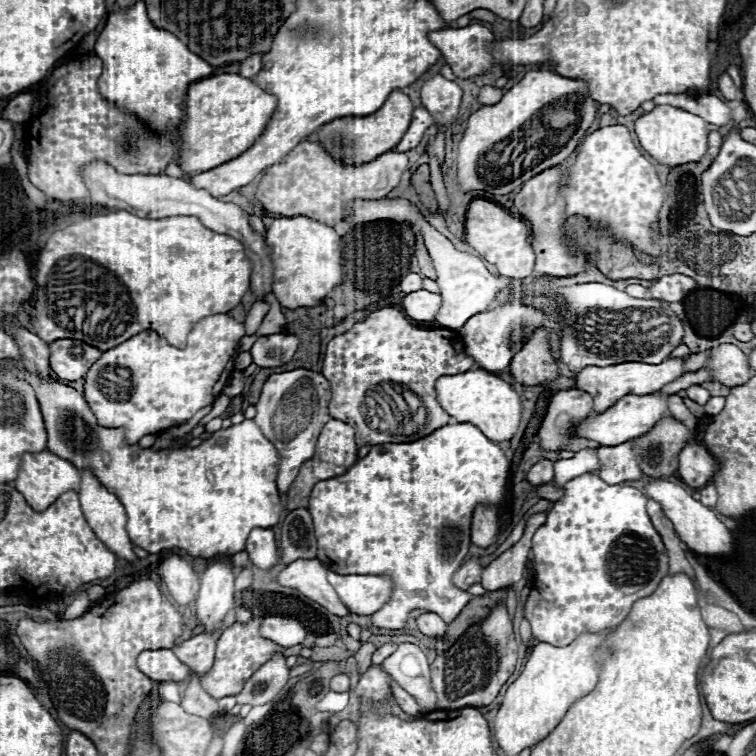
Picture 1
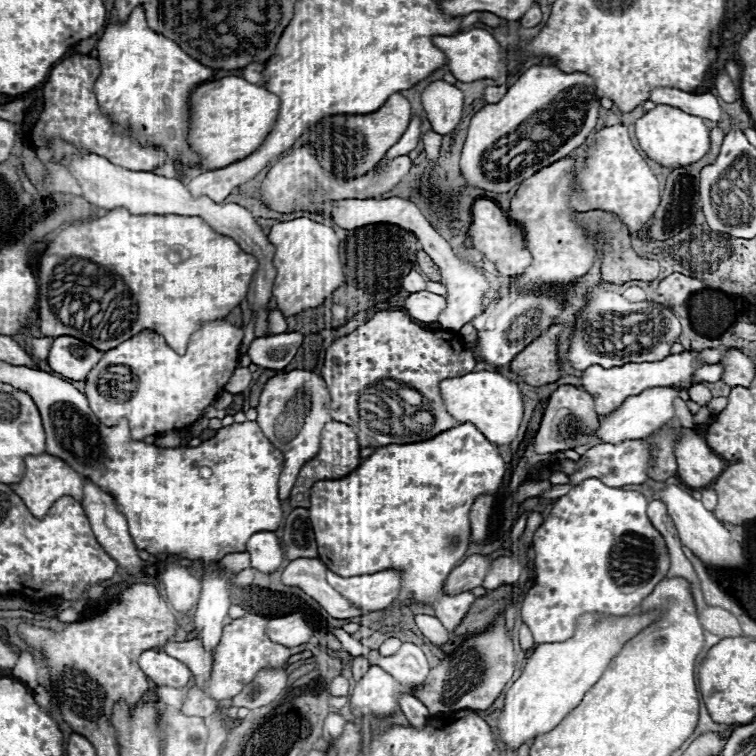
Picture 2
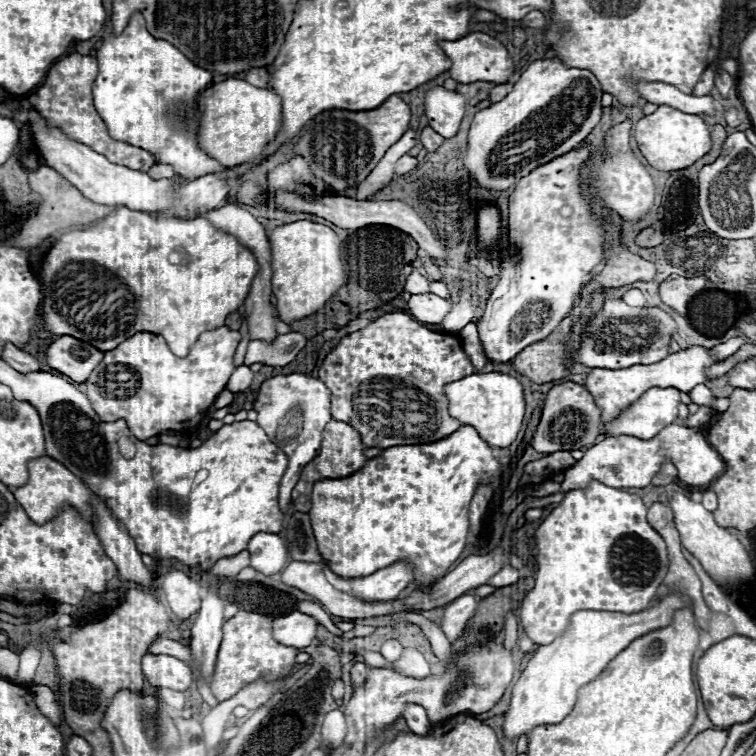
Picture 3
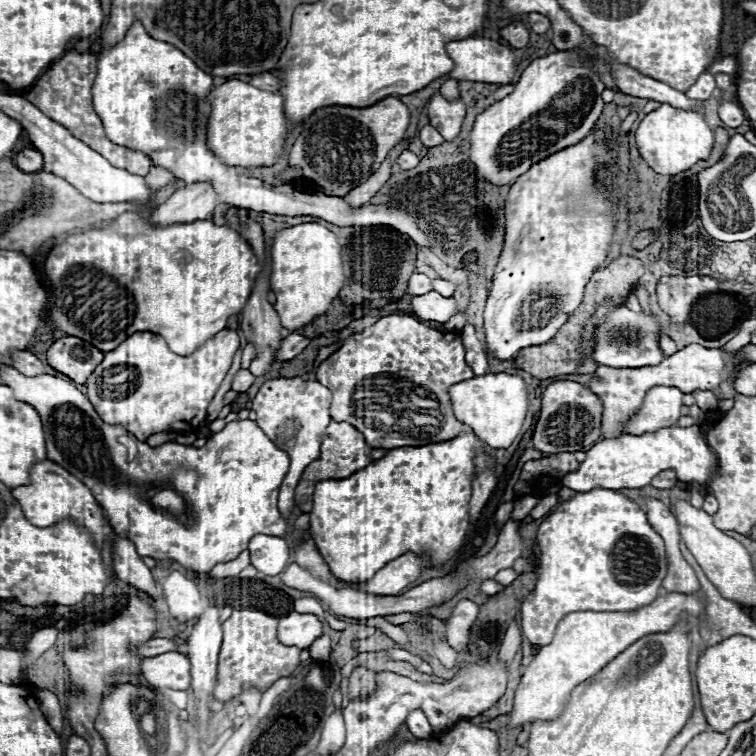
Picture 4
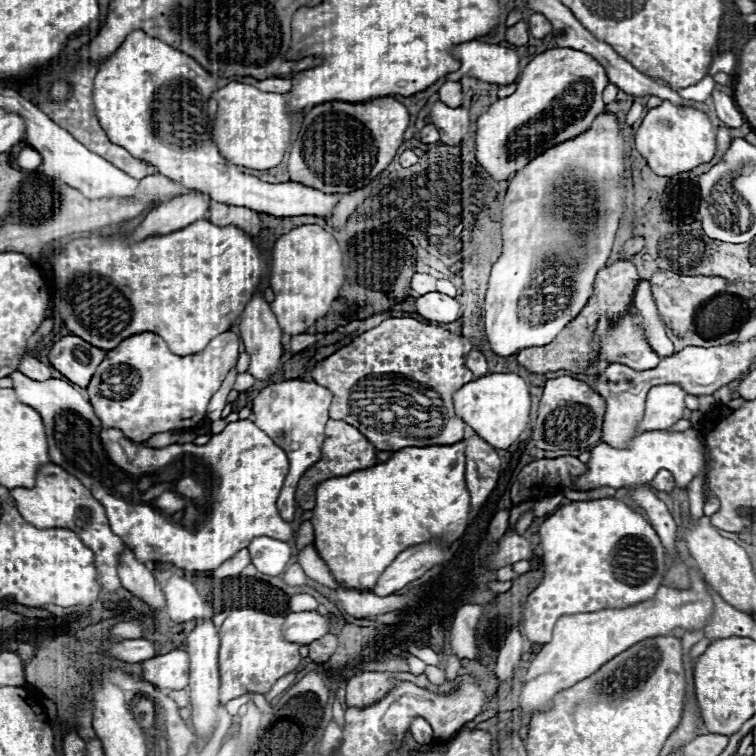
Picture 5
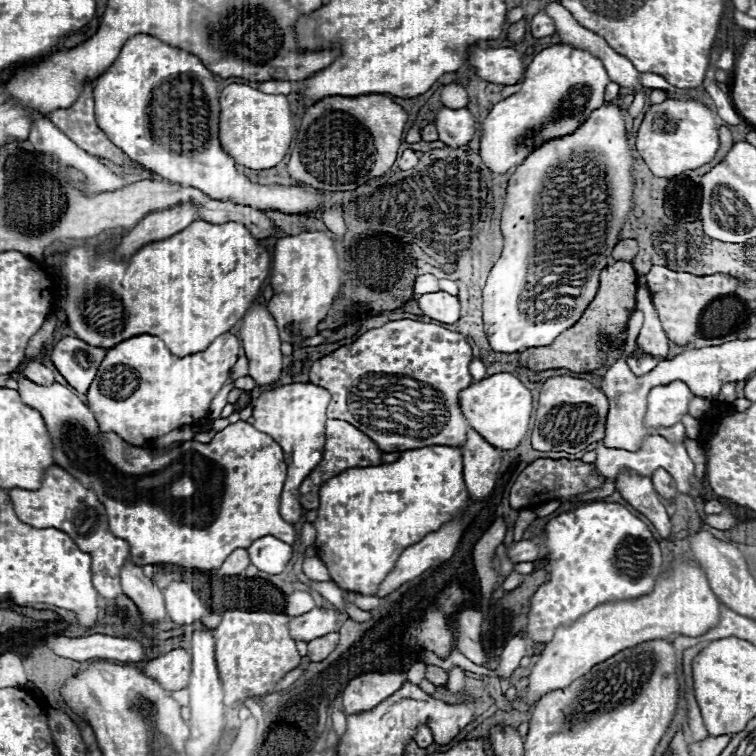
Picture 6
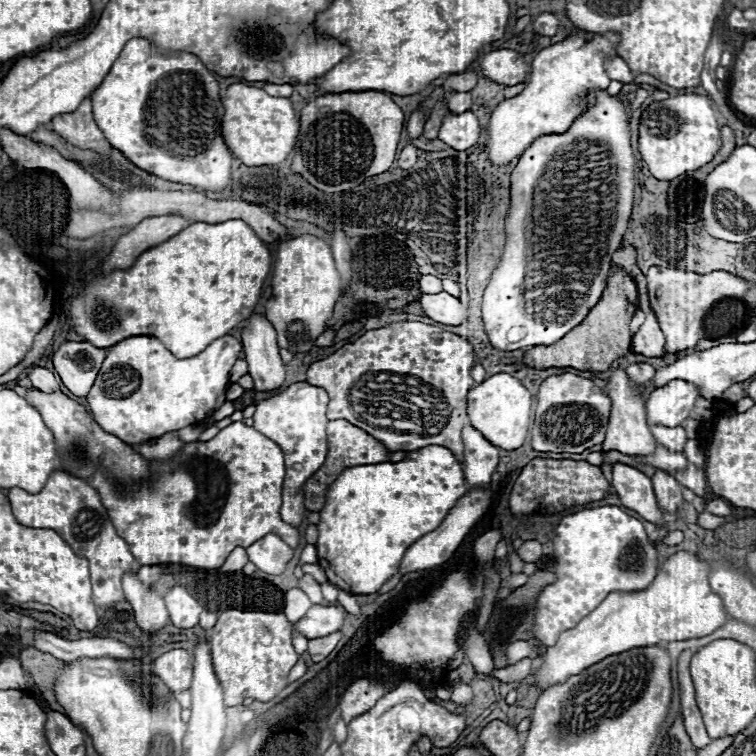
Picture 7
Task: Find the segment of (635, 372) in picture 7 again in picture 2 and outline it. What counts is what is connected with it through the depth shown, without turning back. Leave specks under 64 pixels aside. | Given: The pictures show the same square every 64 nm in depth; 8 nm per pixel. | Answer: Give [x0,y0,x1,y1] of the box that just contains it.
[568,286,680,370]

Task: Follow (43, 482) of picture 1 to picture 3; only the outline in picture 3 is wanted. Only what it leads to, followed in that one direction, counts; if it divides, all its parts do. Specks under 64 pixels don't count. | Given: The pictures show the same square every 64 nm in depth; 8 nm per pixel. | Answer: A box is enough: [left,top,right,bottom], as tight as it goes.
[12,456,94,524]

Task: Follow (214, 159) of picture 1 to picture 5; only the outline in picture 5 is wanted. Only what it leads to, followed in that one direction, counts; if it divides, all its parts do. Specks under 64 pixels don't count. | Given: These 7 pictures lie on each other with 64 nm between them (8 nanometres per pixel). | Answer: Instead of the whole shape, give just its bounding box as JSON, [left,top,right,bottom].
[214,82,290,170]

